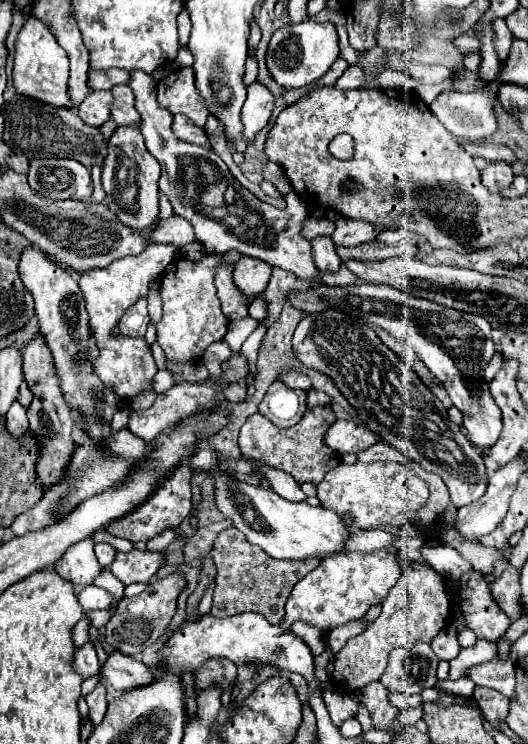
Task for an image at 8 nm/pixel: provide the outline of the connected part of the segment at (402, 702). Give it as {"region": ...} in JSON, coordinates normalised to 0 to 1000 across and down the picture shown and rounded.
{"region":[[[742,933],[739,944],[754,952],[754,954],[777,954],[777,952],[799,952],[799,938],[795,933],[788,935],[761,935],[761,933]]]}

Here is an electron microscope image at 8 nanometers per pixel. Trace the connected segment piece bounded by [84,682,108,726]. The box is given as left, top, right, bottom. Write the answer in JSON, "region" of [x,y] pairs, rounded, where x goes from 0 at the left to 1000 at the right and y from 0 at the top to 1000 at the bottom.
{"region":[[[193,917],[182,919],[182,925],[159,935],[167,949],[170,949],[170,968],[178,976],[186,976],[201,960],[201,952],[205,952],[205,944],[201,944],[201,925]]]}

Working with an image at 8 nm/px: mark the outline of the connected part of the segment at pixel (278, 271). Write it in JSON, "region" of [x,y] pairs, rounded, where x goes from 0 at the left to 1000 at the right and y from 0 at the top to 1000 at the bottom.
{"region":[[[517,359],[515,370],[508,380],[508,387],[500,390],[500,401],[511,406],[508,409],[508,419],[511,419],[511,427],[508,427],[508,435],[523,433],[534,414],[538,414],[538,395],[549,392],[549,390],[572,390],[572,387],[583,387],[587,376],[568,376],[561,368],[545,366],[545,363],[534,363],[534,360]]]}

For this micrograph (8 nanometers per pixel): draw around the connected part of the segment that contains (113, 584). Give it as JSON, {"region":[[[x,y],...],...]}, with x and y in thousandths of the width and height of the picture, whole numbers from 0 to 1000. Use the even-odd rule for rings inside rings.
{"region":[[[193,763],[189,766],[189,772],[178,777],[178,782],[174,782],[178,788],[189,788],[189,790],[197,790],[197,793],[205,793],[208,798],[212,798],[212,806],[216,806],[216,812],[212,812],[212,817],[208,817],[208,823],[216,823],[220,820],[220,812],[223,812],[223,806],[235,801],[235,785],[208,769],[208,766],[201,766],[201,763]]]}

